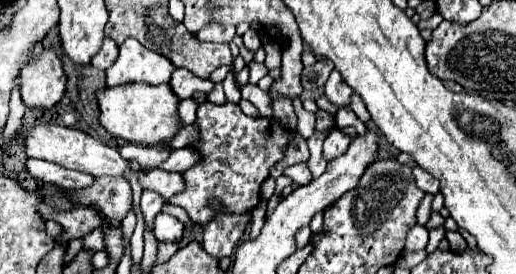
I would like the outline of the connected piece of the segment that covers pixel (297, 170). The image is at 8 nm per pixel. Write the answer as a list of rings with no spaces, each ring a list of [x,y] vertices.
[[[297,163],[297,165],[291,165],[285,169],[285,175],[291,177],[297,185],[307,185],[312,180],[311,171],[305,163]]]

